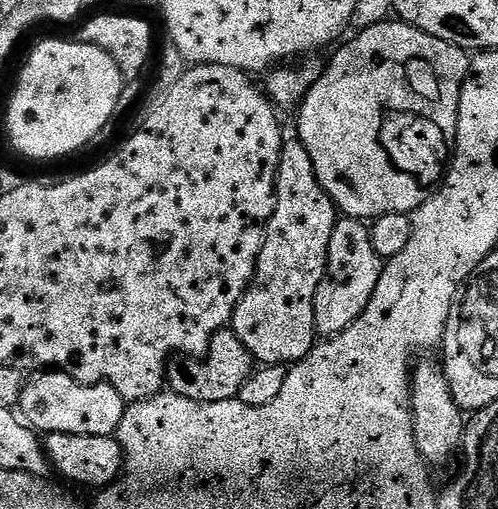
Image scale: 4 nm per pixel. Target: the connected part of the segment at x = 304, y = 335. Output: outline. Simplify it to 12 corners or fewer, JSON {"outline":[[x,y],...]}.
{"outline":[[285,139],[230,325],[261,365],[316,347],[337,206]]}

